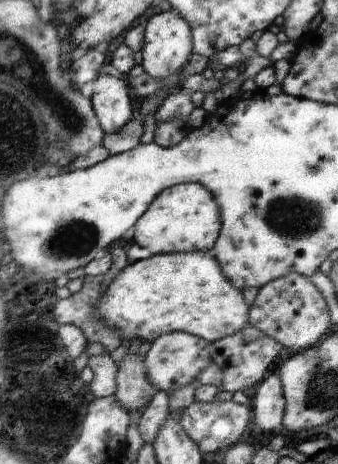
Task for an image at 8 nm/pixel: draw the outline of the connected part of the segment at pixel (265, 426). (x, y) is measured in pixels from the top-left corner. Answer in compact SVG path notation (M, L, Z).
M271 369L265 379L251 391L251 409L253 419L259 429L265 433L281 431L283 433L283 411L285 411L285 395L283 385L275 369Z

